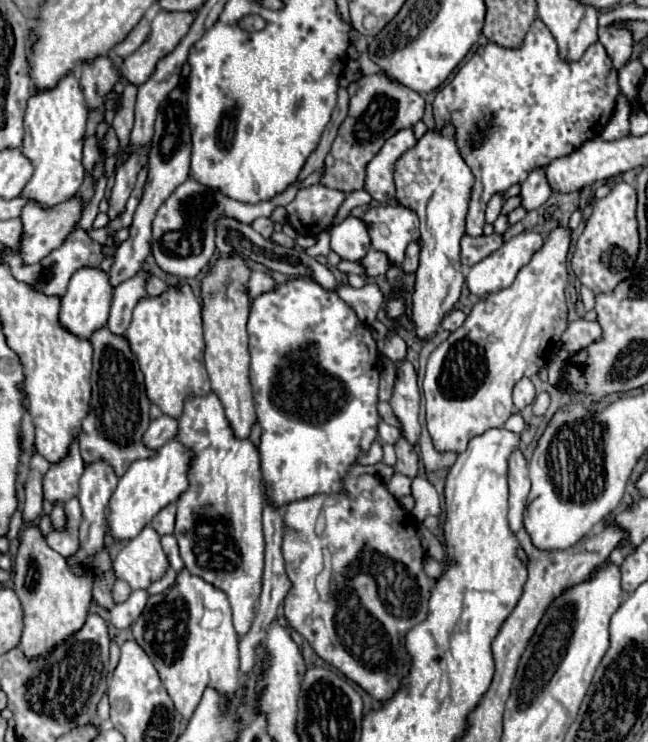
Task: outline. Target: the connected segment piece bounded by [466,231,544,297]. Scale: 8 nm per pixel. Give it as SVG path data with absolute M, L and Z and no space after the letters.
M522 231L520 235L508 239L498 251L468 269L466 285L470 293L480 297L512 285L516 273L532 259L542 243L542 235L534 231Z

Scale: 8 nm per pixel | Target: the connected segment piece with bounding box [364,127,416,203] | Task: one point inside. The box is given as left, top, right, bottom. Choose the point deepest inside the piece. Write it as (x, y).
(378, 182)

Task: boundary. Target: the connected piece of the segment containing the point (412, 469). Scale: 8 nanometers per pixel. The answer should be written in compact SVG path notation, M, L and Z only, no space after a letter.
M400 439L394 447L396 447L396 457L398 457L394 469L398 473L406 475L406 477L416 477L418 475L418 465L420 465L416 449L406 439Z

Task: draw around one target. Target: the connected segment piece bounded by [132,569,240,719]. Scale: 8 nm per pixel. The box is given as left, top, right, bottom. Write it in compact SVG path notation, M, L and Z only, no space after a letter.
M188 569L178 571L176 583L166 591L148 597L142 615L132 625L136 643L150 655L154 667L160 673L162 685L174 701L176 711L190 719L192 711L200 703L200 697L208 685L216 687L224 695L232 695L238 689L238 641L240 635L232 625L232 611L226 607L216 627L206 627L204 595L216 591L206 581L198 581Z

